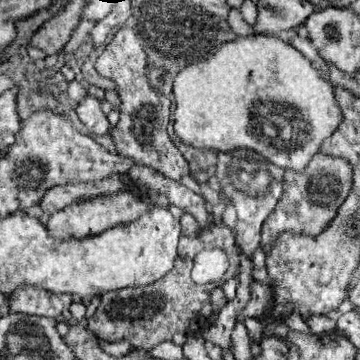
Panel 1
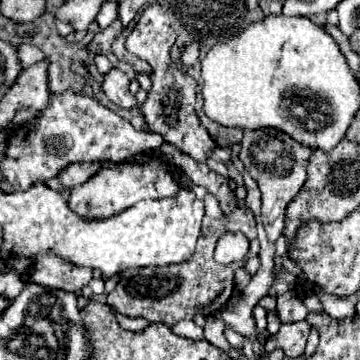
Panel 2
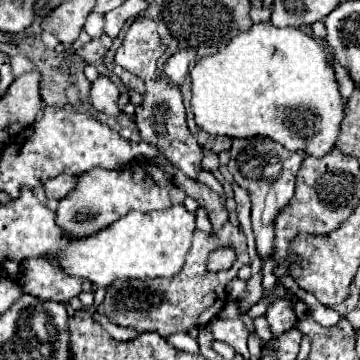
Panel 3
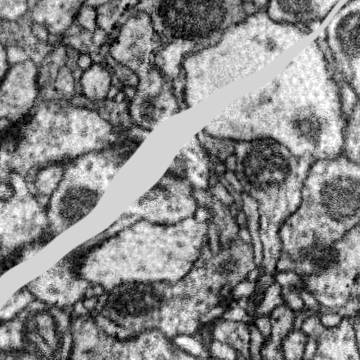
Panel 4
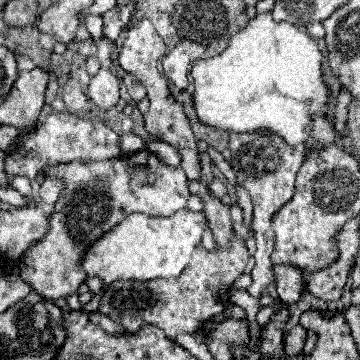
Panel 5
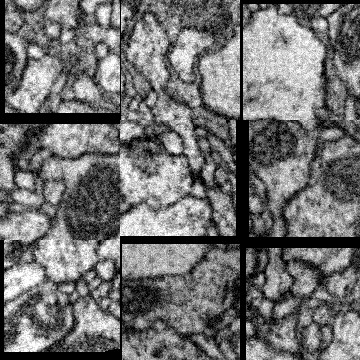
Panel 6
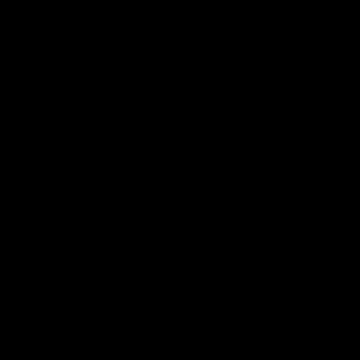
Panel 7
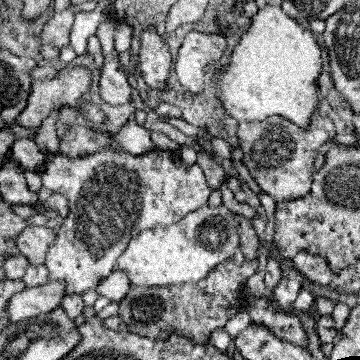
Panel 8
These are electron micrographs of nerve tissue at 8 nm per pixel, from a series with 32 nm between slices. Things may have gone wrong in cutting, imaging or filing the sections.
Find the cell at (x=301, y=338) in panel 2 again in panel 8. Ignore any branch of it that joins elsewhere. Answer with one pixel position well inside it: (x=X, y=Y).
(x=326, y=328)

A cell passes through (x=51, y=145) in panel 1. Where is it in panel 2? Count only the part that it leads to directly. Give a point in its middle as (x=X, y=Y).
(x=75, y=128)

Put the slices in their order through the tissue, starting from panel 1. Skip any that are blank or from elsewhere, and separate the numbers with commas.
1, 2, 3, 4, 5, 6, 8

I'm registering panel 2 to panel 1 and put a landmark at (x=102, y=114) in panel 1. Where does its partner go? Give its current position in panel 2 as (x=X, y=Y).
(x=129, y=91)

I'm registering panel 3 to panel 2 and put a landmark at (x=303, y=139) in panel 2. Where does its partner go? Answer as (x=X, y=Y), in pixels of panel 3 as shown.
(x=292, y=150)

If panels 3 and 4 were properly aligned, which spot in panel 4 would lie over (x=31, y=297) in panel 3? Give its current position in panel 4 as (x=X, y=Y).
(x=37, y=304)

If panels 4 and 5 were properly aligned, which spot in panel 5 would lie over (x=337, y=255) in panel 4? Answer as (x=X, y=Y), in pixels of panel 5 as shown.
(x=331, y=248)

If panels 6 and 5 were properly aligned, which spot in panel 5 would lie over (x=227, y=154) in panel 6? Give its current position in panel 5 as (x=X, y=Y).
(x=226, y=165)

